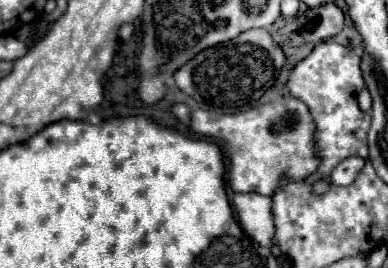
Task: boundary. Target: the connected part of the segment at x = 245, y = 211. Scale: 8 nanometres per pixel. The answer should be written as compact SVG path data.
M255 192L235 194L233 204L243 230L261 246L271 248L271 236L275 234L275 224L271 216L271 198Z

